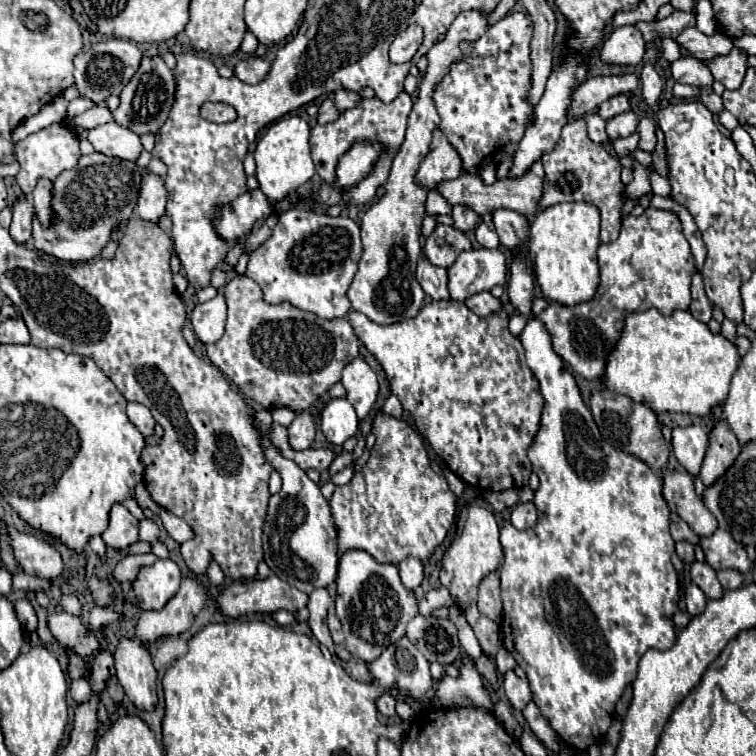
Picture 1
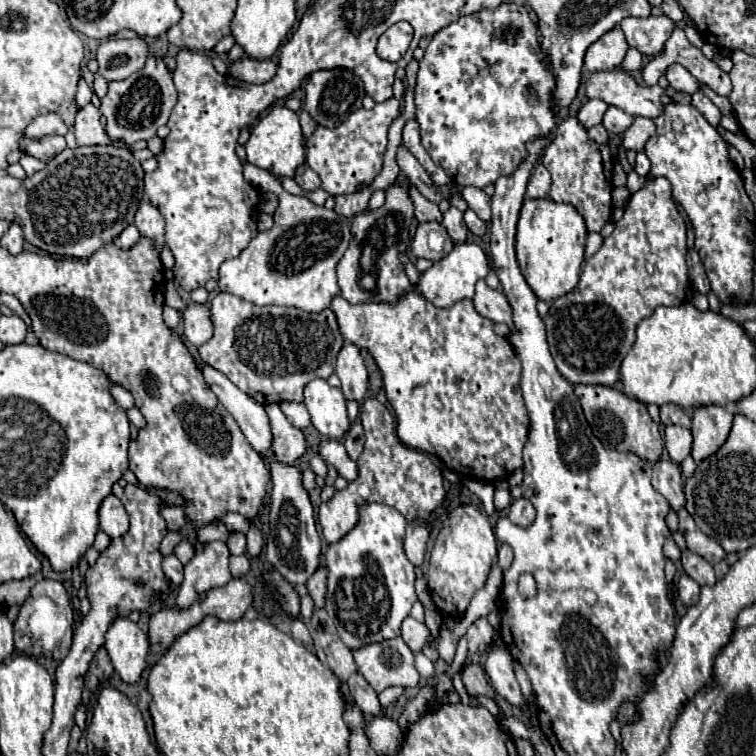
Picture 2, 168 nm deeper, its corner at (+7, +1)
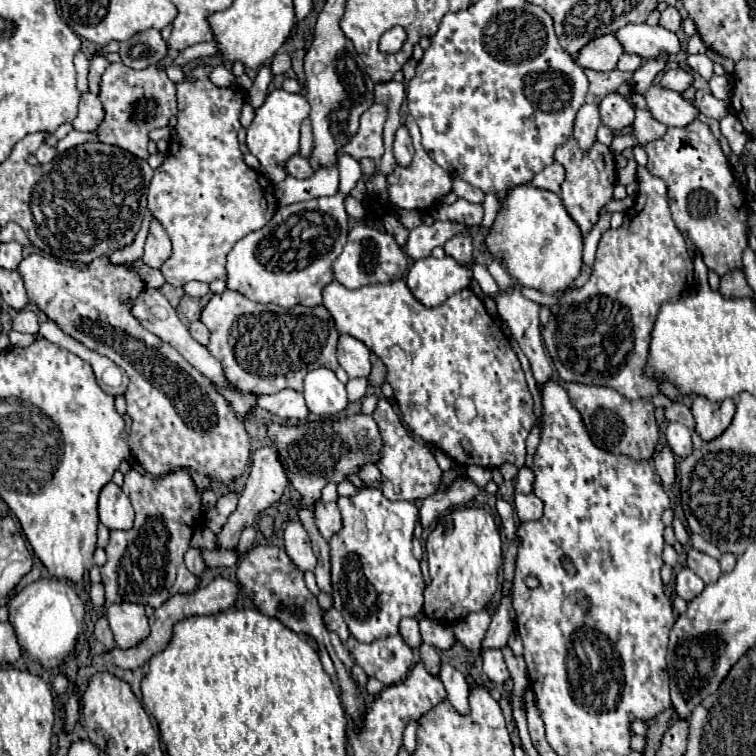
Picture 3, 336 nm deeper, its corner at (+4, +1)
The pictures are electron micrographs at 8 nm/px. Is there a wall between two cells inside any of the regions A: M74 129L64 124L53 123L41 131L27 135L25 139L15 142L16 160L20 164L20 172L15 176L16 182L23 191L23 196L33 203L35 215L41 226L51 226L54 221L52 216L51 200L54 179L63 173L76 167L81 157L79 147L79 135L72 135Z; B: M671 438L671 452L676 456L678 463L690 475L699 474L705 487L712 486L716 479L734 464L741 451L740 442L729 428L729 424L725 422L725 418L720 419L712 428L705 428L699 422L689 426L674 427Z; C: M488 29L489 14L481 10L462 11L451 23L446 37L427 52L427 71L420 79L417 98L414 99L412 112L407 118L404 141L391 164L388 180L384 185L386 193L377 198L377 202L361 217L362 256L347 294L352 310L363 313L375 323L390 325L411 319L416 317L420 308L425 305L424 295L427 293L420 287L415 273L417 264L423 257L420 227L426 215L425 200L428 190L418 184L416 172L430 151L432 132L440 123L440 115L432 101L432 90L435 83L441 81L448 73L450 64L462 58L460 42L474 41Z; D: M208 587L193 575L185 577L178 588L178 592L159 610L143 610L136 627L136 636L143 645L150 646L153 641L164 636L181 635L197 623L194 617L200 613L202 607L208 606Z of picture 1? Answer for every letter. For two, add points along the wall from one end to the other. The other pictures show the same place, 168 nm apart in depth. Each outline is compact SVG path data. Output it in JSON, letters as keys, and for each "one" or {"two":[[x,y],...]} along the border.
{"A":{"two":[[53,181],[49,178],[41,177],[35,183],[30,198]]},"B":{"two":[[708,428],[707,447],[699,473]]},"C":"one","D":"one"}

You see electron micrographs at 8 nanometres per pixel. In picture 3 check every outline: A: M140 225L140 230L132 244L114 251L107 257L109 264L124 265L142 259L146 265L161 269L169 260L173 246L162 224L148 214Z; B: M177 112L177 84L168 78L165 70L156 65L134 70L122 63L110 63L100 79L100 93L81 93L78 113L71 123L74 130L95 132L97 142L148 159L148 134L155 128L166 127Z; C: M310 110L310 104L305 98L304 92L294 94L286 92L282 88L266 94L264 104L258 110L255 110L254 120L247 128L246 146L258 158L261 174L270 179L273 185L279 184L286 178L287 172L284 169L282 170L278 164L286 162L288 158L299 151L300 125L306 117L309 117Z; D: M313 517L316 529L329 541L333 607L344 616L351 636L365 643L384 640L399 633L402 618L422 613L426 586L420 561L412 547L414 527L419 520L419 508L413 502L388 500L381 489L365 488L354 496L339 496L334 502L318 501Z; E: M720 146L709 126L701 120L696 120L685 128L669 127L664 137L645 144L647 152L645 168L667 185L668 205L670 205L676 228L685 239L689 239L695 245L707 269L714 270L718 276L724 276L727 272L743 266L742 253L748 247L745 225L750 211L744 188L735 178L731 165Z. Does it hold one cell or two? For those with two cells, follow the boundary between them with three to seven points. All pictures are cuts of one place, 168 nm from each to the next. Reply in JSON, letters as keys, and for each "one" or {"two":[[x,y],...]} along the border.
{"A":{"two":[[153,218],[148,226],[141,258]]},"B":{"two":[[97,94],[104,114],[95,131]]},"C":"one","D":{"two":[[336,501],[335,504],[340,514],[341,526],[329,541]]},"E":"one"}

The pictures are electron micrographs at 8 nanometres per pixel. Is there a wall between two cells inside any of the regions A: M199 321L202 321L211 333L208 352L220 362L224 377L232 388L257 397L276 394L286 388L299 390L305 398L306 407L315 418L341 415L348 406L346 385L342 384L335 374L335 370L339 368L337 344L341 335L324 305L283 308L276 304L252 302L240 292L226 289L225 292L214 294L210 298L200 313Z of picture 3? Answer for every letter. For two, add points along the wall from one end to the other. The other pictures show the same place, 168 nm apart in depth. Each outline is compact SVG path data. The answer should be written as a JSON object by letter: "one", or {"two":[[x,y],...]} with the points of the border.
{"A":{"two":[[334,371],[326,366],[311,369],[303,377],[302,390]]}}

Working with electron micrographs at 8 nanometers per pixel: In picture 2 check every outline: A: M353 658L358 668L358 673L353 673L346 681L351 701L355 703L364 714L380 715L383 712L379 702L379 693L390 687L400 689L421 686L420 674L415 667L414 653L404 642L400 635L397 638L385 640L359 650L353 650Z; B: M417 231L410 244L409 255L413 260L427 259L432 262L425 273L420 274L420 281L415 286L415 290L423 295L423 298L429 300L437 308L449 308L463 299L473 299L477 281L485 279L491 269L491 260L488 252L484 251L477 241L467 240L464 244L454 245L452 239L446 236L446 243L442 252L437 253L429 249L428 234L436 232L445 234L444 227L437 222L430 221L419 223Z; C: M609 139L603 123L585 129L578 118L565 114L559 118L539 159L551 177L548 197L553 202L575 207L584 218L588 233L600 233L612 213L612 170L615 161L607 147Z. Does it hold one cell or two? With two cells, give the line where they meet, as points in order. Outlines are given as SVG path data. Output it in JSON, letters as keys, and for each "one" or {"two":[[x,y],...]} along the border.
{"A":{"two":[[358,673],[368,683],[378,693]]},"B":{"two":[[454,245],[446,255],[432,263]]},"C":{"two":[[587,129],[586,134],[591,139],[606,146]]}}

